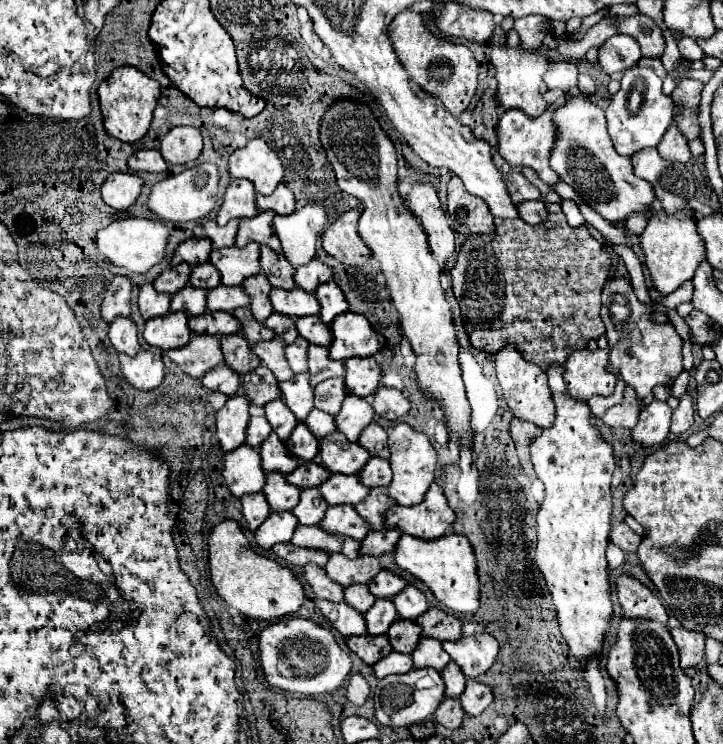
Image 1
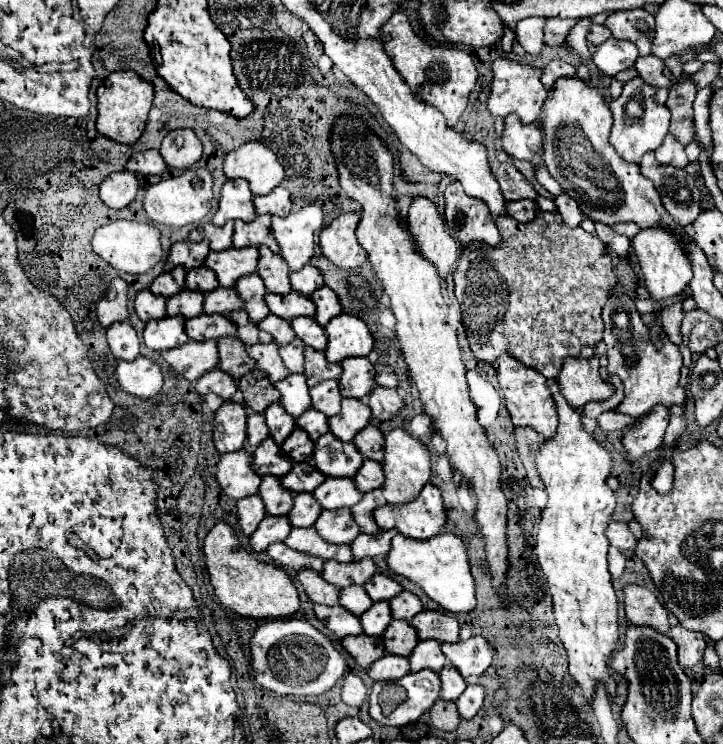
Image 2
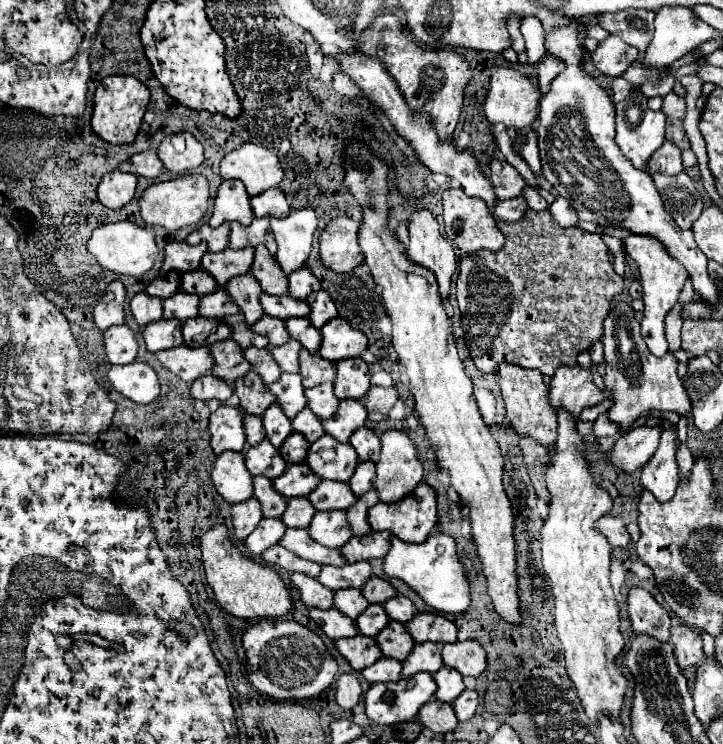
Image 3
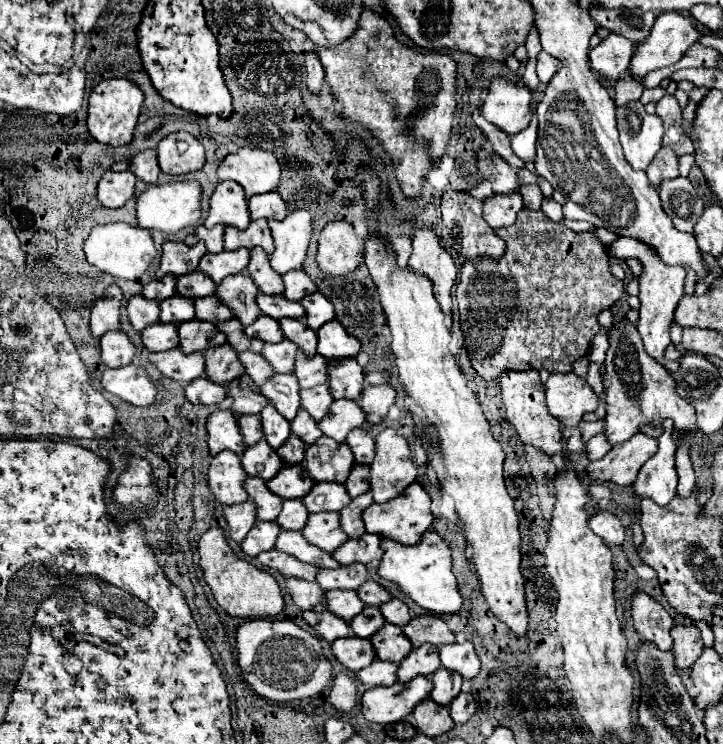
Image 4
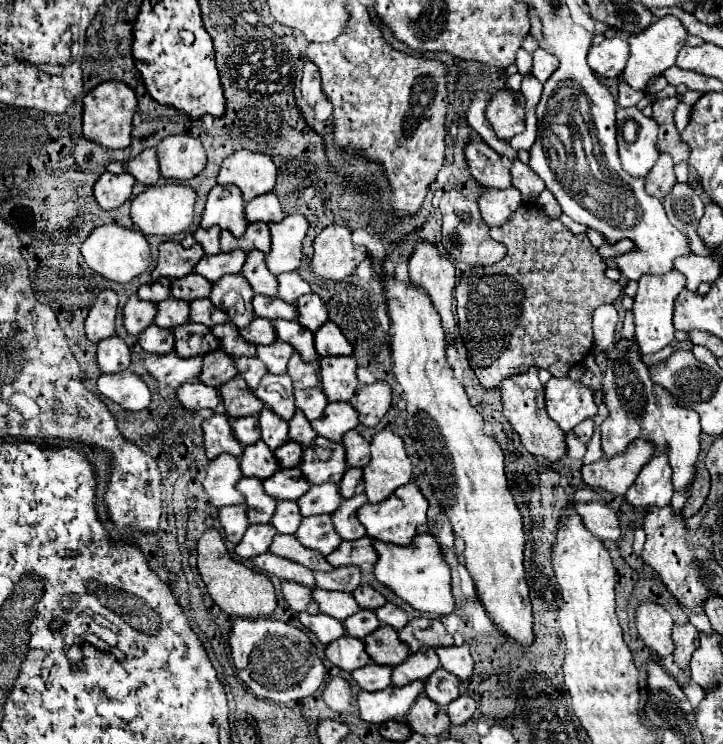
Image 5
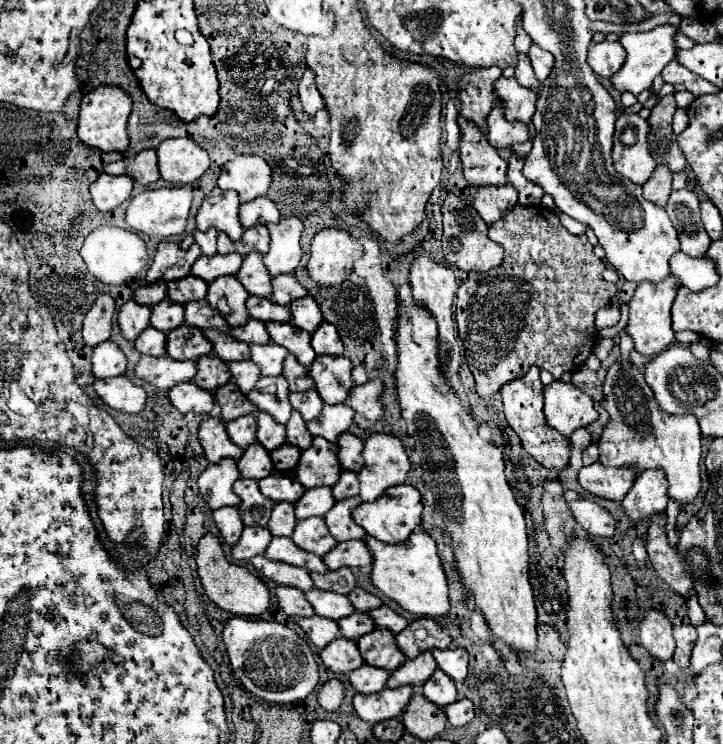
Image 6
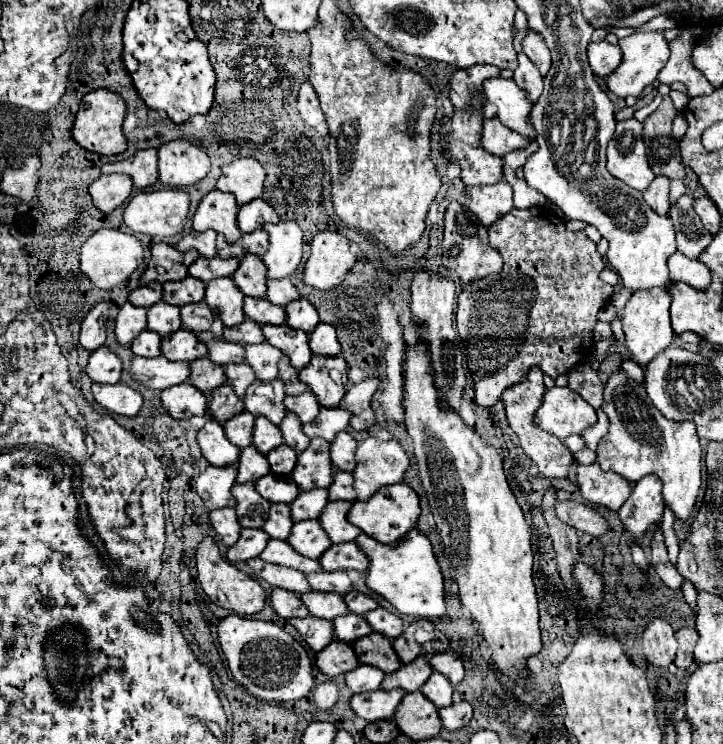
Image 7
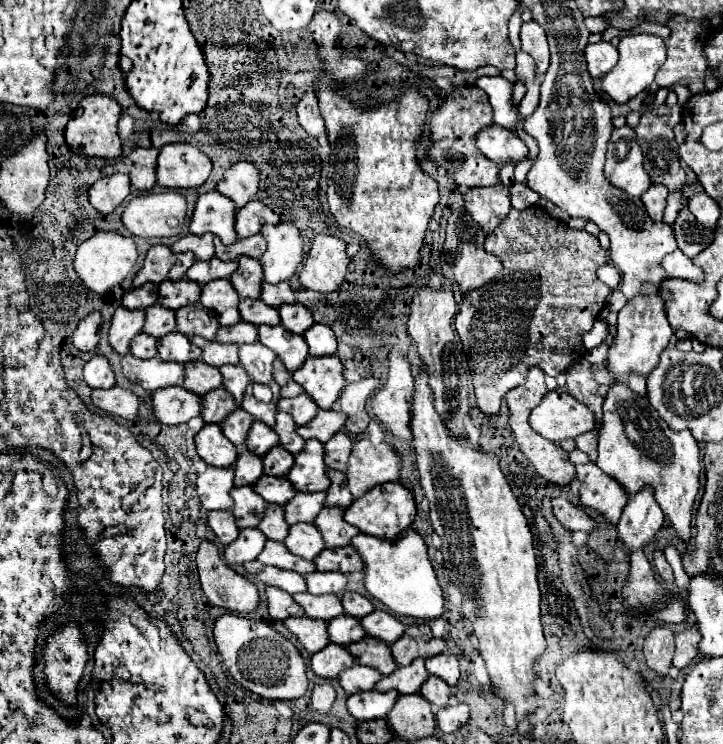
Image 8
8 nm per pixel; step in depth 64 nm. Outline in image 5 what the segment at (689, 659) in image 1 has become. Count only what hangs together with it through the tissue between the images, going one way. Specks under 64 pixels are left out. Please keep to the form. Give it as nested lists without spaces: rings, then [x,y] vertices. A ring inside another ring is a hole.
[[[686,622],[686,624],[674,626],[672,640],[674,640],[674,662],[680,668],[688,668],[692,660],[692,652],[696,652],[700,644],[700,632],[690,622]]]

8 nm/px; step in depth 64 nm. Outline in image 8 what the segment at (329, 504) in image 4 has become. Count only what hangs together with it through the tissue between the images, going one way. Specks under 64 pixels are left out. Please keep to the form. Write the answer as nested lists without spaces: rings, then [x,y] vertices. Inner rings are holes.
[[[298,492],[286,506],[286,522],[298,524],[298,522],[314,522],[318,512],[322,510],[326,500],[326,492]]]

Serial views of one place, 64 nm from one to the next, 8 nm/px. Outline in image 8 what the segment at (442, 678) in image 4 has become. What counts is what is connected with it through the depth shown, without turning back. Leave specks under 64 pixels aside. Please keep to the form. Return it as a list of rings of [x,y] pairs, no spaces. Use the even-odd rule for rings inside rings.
[[[430,676],[422,688],[420,694],[434,706],[434,708],[444,708],[448,706],[450,700],[450,686],[444,684],[444,680],[440,680],[438,676]]]

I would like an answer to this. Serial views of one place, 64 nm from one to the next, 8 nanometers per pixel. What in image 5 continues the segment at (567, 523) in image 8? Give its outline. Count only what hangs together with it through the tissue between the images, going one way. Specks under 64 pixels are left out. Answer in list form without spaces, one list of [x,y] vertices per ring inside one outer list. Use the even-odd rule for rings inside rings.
[[[600,502],[576,504],[576,512],[582,516],[584,526],[600,540],[614,540],[616,542],[620,538],[618,516],[608,504],[600,504]]]

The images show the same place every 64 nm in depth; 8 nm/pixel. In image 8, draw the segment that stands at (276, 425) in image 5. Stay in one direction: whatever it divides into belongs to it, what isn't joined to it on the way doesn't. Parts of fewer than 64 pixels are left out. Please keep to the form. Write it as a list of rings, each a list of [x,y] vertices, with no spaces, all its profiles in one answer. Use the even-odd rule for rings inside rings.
[[[254,420],[252,428],[248,432],[248,440],[246,440],[246,446],[250,452],[264,456],[270,448],[278,446],[278,442],[280,442],[280,438],[274,432],[274,428],[270,428],[268,424],[260,424],[260,420]]]

